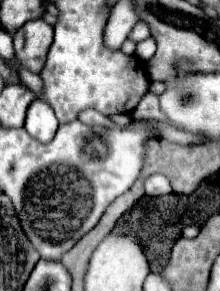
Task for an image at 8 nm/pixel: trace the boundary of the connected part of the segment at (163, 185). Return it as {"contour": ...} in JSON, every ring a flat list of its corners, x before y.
{"contour":[[152,174,150,178,144,180,144,188,148,196,162,196,162,194,172,194,172,184,164,174]]}

